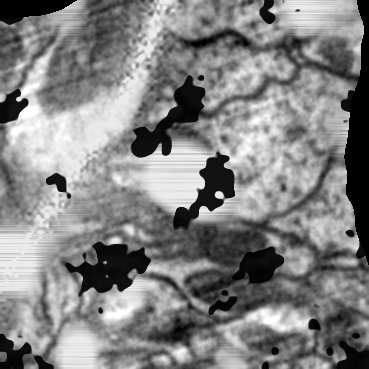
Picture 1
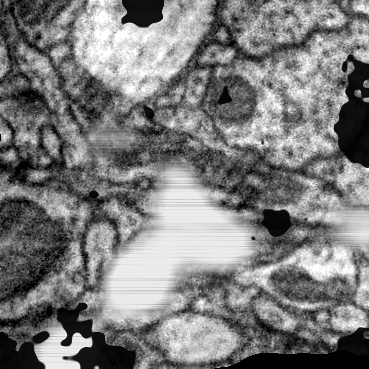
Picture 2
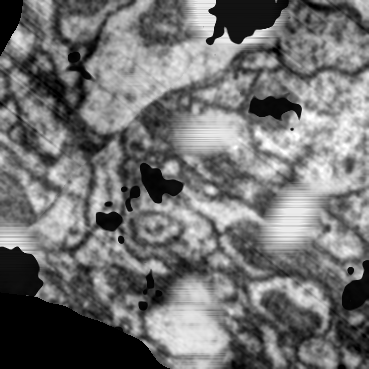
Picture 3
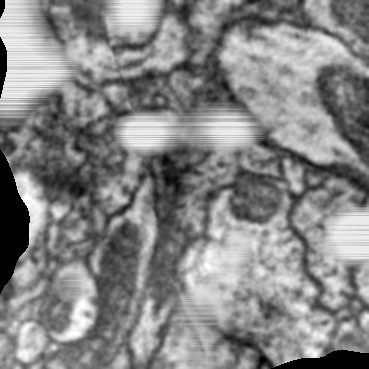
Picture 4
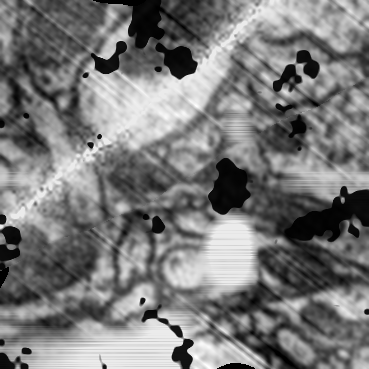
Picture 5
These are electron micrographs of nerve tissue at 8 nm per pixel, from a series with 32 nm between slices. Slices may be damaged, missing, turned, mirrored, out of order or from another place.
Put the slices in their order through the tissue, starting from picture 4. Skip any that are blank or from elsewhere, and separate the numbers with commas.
4, 3, 1, 5, 2

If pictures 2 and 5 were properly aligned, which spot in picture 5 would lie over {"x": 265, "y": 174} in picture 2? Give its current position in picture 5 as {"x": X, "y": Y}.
{"x": 305, "y": 206}

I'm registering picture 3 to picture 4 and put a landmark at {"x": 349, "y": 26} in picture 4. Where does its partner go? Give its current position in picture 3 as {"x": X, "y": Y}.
{"x": 102, "y": 1}

